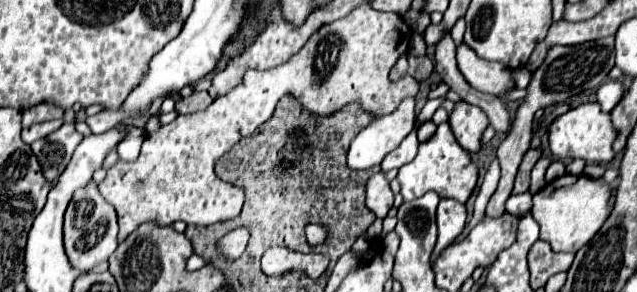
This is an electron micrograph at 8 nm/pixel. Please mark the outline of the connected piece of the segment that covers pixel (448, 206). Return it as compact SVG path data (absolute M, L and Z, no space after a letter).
M440 200L438 204L438 238L431 255L431 265L440 252L462 234L466 226L466 206L454 200Z

